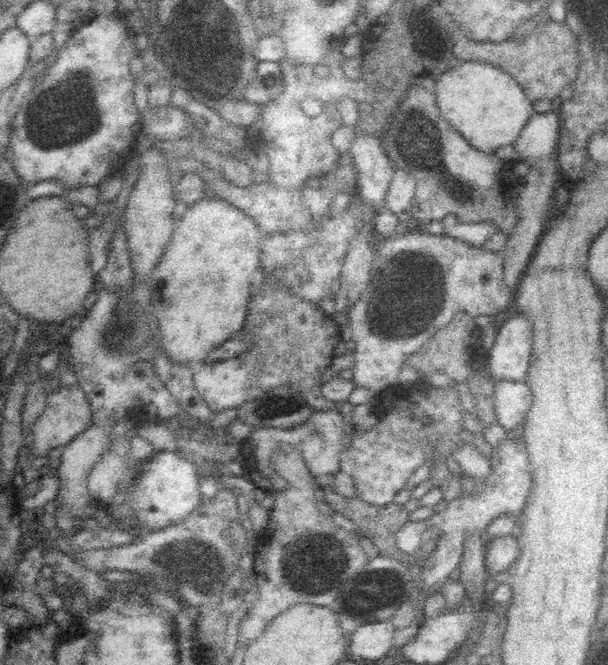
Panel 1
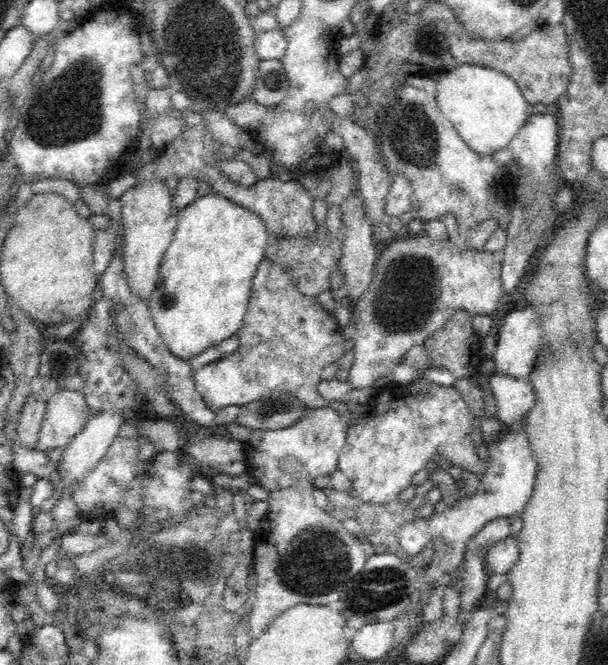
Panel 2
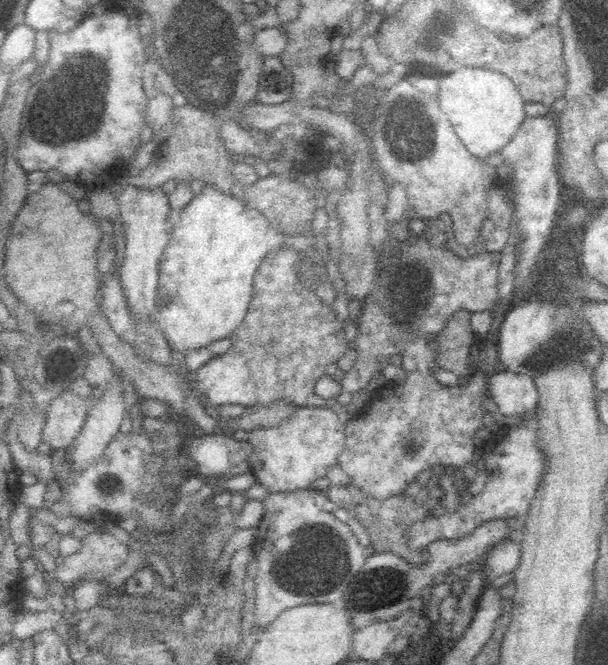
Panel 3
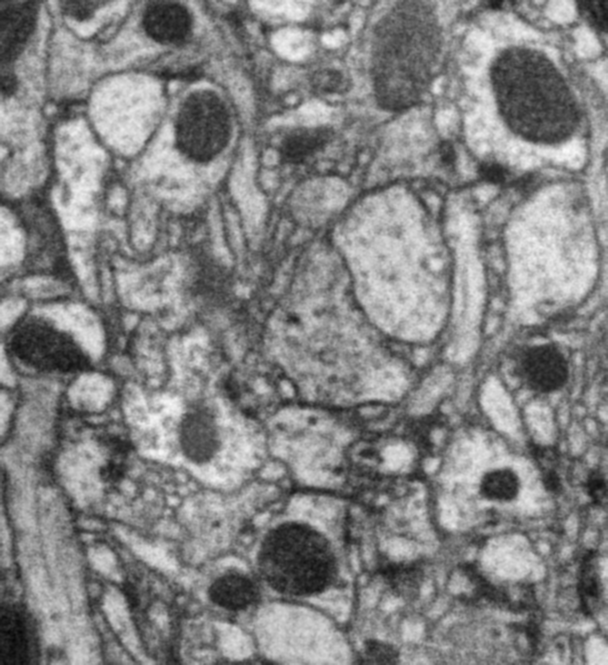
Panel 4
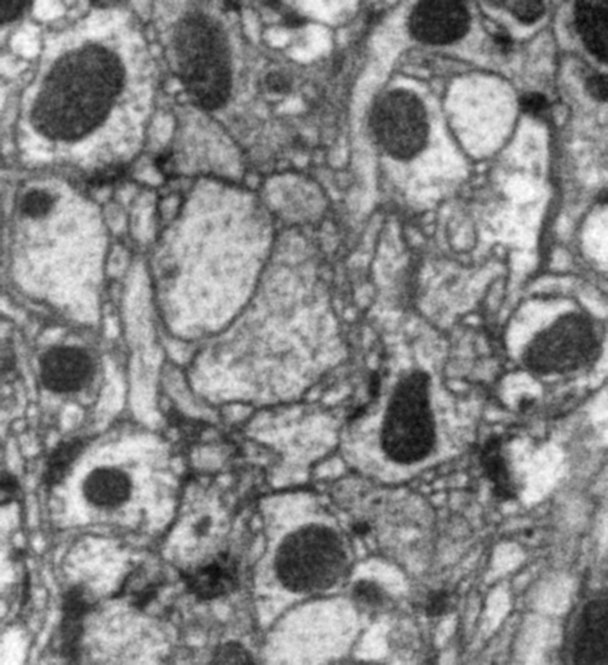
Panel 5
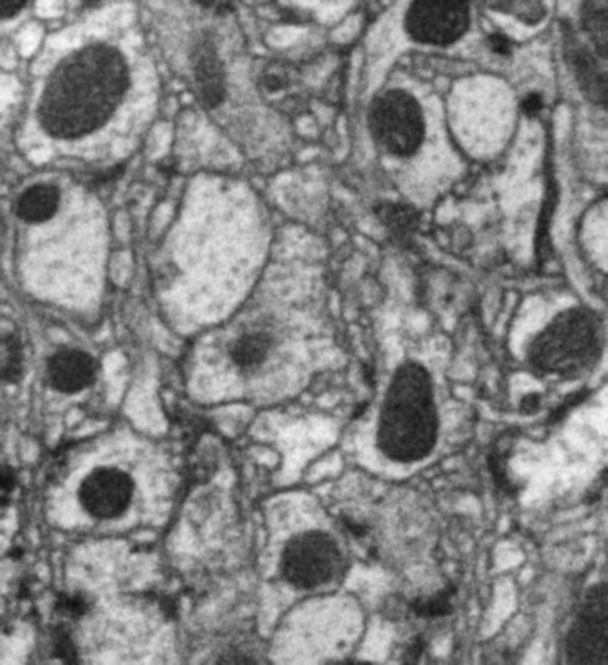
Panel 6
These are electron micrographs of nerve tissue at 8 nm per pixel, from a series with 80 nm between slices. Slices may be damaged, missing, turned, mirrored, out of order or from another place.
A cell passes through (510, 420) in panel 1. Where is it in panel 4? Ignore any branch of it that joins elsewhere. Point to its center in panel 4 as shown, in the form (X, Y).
(89, 392)

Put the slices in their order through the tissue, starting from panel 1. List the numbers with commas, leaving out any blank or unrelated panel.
1, 2, 3, 4, 5, 6

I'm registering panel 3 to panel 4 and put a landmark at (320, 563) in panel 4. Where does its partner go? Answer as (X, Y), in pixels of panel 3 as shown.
(287, 563)

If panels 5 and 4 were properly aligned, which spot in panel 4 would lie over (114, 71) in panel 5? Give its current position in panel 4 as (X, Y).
(493, 71)

